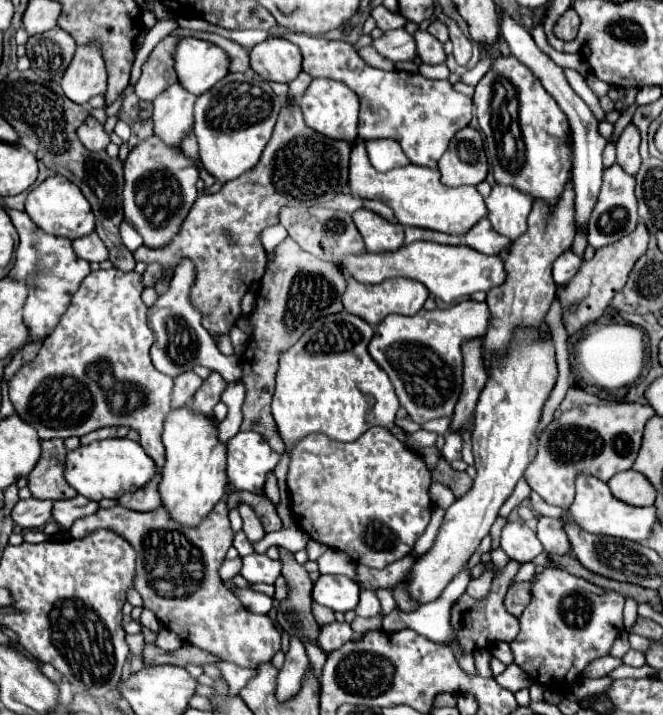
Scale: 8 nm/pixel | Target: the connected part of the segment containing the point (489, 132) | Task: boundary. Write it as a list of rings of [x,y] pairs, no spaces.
[[[498,55],[490,71],[476,85],[474,107],[496,183],[514,185],[536,199],[542,197],[554,203],[572,169],[572,151],[570,143],[566,143],[570,127],[556,99],[544,91],[540,79],[514,55]]]

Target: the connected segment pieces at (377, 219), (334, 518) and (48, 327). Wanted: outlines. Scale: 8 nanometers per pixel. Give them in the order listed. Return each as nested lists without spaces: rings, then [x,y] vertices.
[[[368,209],[354,211],[352,219],[364,237],[368,253],[388,253],[402,247],[404,227],[400,223],[392,223]]]
[[[372,427],[352,443],[340,443],[326,435],[308,435],[294,449],[288,469],[292,515],[310,539],[348,553],[358,565],[384,569],[396,561],[396,553],[410,553],[410,545],[430,523],[432,503],[428,497],[430,471],[422,457],[398,441],[386,427]]]
[[[10,211],[10,219],[20,235],[20,243],[16,249],[16,263],[10,271],[10,277],[22,279],[28,283],[30,293],[24,307],[24,321],[30,329],[30,341],[42,339],[52,333],[52,327],[60,321],[62,313],[68,309],[68,303],[76,289],[80,287],[82,279],[90,273],[90,265],[80,259],[74,249],[72,241],[66,237],[56,237],[40,231],[24,211]]]

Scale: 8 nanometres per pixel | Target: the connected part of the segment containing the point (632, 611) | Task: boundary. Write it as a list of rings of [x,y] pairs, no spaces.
[[[626,599],[626,607],[624,607],[624,623],[626,623],[626,631],[630,631],[632,625],[636,623],[636,619],[638,619],[636,609],[638,609],[638,605],[636,605],[632,599]]]

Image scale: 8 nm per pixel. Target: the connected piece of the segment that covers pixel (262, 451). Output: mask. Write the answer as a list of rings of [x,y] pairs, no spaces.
[[[240,431],[228,441],[228,483],[240,491],[260,493],[266,483],[266,473],[274,471],[278,461],[280,455],[270,449],[262,435]]]

